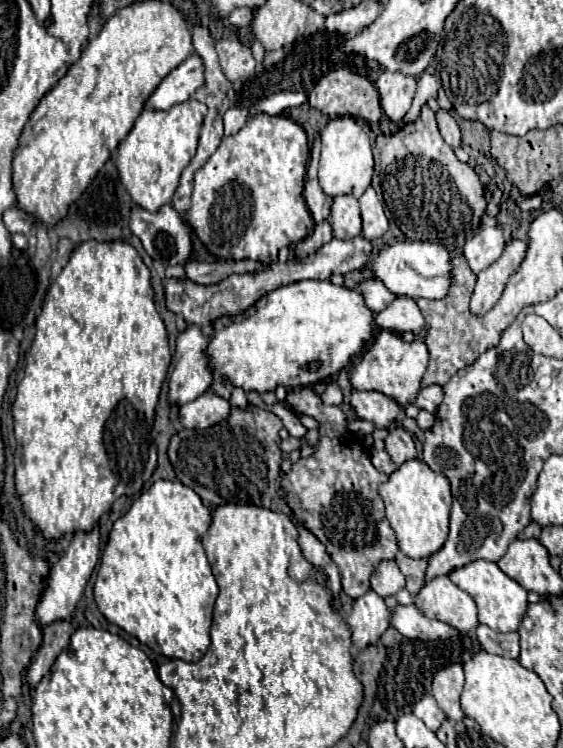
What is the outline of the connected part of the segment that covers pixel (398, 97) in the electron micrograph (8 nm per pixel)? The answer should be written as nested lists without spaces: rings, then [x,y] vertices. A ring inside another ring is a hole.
[[[384,71],[376,81],[376,89],[380,93],[380,105],[384,113],[390,117],[390,121],[400,123],[412,105],[412,97],[416,93],[416,79],[402,73]]]

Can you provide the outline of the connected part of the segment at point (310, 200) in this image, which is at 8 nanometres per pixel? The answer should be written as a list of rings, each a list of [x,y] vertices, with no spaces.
[[[310,179],[306,181],[306,187],[304,187],[304,199],[306,199],[306,205],[314,217],[314,221],[324,221],[328,215],[330,215],[330,199],[324,195],[322,187],[318,185],[316,179]]]

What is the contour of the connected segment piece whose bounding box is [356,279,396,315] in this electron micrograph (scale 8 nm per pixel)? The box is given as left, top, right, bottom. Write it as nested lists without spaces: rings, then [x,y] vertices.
[[[364,279],[364,281],[360,281],[358,287],[356,287],[356,291],[364,297],[366,307],[368,307],[374,315],[380,313],[382,309],[386,309],[386,307],[396,299],[396,295],[390,293],[390,291],[388,291],[380,281],[376,281],[376,279]]]

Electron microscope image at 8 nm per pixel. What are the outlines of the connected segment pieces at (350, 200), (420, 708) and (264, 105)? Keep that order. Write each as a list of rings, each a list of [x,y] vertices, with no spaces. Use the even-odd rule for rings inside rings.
[[[352,195],[334,197],[332,203],[332,233],[336,239],[352,239],[362,233],[358,199]]]
[[[424,695],[424,697],[414,705],[412,713],[414,713],[418,719],[422,719],[422,721],[426,723],[426,727],[432,729],[432,731],[436,731],[438,725],[442,725],[442,721],[446,719],[446,717],[440,717],[440,707],[438,707],[438,703],[434,701],[432,695]]]
[[[282,91],[282,93],[276,93],[276,95],[270,95],[268,99],[256,103],[250,107],[250,117],[256,117],[260,113],[266,113],[266,115],[278,115],[282,113],[284,109],[288,107],[298,107],[298,105],[304,105],[306,103],[306,95],[304,93],[292,93],[292,91]]]

